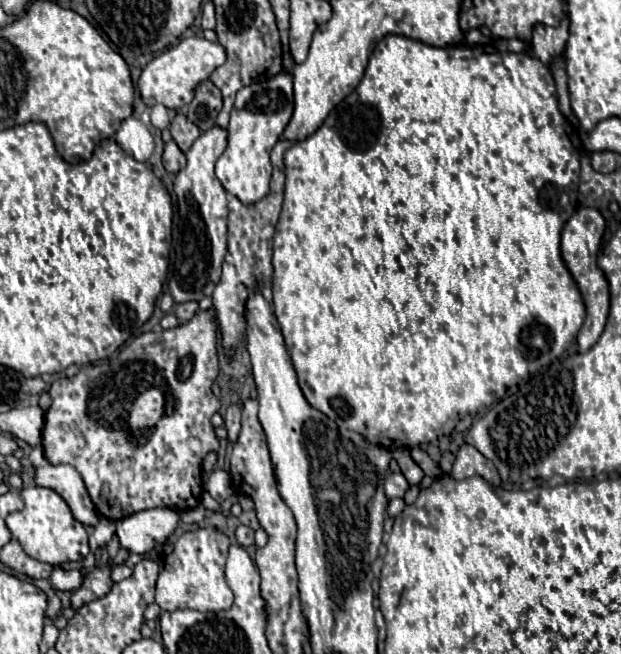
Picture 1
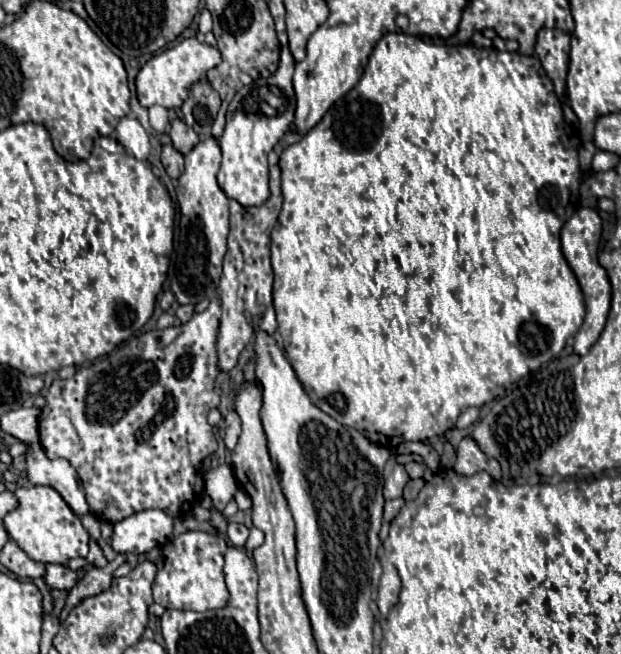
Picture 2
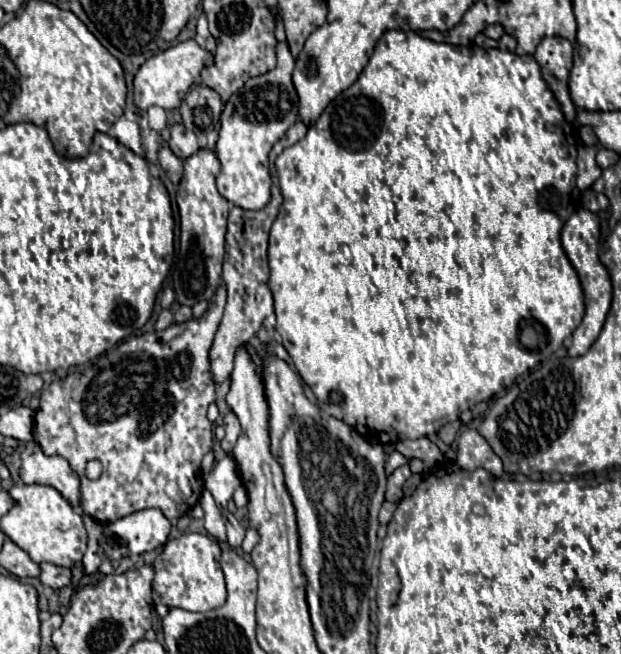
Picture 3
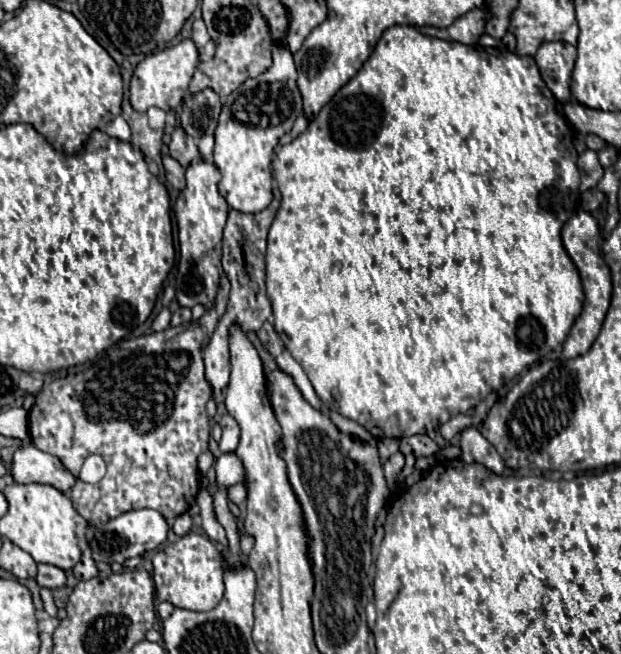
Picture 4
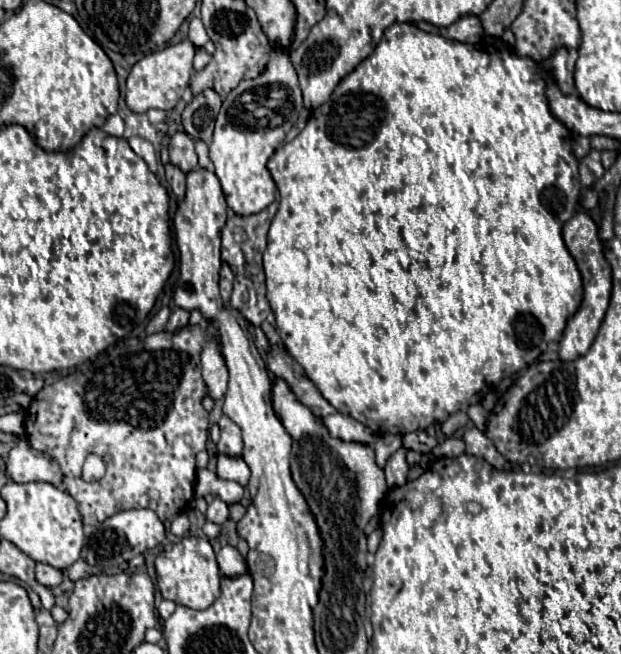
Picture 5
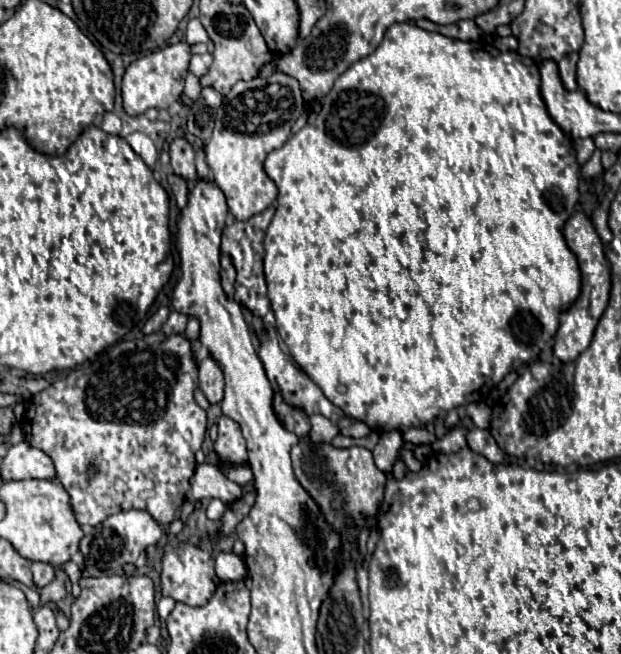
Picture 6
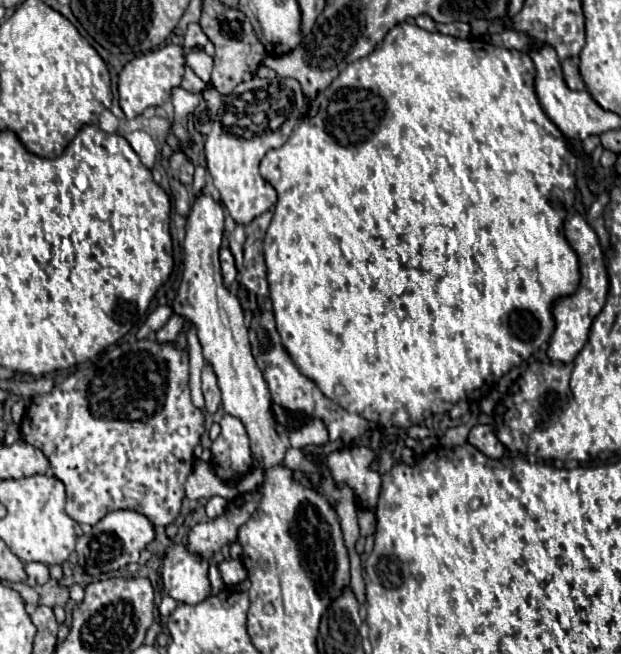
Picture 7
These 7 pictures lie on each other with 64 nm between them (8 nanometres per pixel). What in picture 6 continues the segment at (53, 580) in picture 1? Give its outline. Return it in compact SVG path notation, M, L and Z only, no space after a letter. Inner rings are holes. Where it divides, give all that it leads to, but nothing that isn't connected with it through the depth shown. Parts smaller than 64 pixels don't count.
M32 562L32 580L38 588L50 584L54 578L54 568L46 562Z

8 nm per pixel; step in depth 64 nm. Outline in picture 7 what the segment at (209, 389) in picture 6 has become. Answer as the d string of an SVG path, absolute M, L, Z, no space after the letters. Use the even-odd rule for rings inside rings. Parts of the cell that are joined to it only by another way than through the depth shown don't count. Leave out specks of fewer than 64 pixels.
M208 364L202 368L202 394L206 400L206 412L214 414L220 408L222 396L220 396L220 388L216 382L216 374L212 372L212 368Z

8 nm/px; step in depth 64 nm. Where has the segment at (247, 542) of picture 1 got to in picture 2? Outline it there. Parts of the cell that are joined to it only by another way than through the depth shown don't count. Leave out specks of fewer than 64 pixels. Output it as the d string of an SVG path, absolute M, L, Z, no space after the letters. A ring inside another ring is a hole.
M230 522L228 524L228 538L236 548L242 548L246 544L246 538L248 538L248 528L242 526L242 524Z

